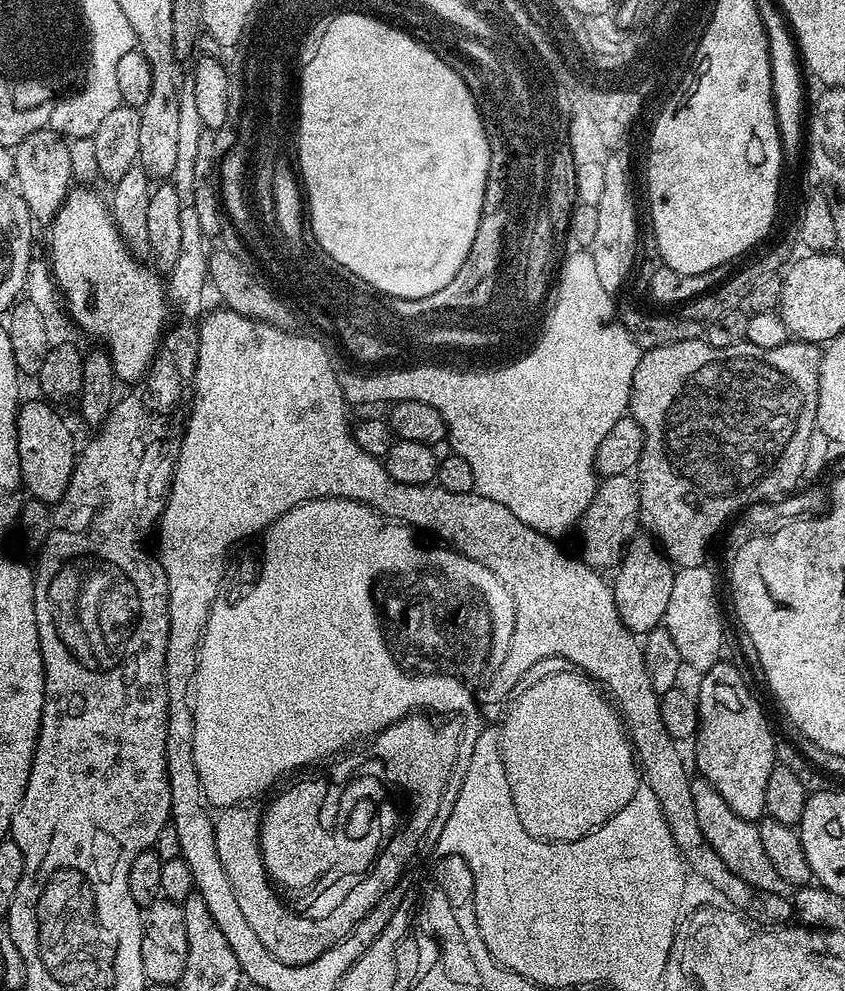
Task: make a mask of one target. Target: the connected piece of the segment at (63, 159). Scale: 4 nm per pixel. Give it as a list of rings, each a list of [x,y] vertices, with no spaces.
[[[46,127],[24,138],[13,152],[15,154],[14,178],[20,196],[27,204],[28,212],[35,221],[49,223],[55,219],[72,186],[73,177],[67,141],[50,127]]]

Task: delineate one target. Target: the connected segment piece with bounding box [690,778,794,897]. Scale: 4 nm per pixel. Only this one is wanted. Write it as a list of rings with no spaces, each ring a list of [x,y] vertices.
[[[693,779],[690,794],[694,798],[694,810],[698,810],[698,827],[704,830],[705,835],[712,841],[712,845],[715,845],[717,851],[720,852],[720,856],[724,856],[728,864],[744,876],[744,880],[759,884],[760,890],[791,897],[794,888],[790,882],[786,882],[778,874],[777,870],[774,870],[773,863],[770,862],[769,855],[762,846],[757,825],[753,821],[734,814],[734,810],[726,806],[726,798],[722,798],[722,794],[718,794],[718,790],[714,790],[714,786],[710,786],[710,782],[706,779]]]

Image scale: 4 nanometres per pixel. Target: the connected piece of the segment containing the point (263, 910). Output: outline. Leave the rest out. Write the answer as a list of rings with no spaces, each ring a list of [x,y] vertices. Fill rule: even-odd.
[[[233,806],[223,809],[215,817],[218,858],[226,870],[226,878],[230,878],[230,886],[234,886],[234,898],[238,898],[238,910],[242,910],[246,922],[250,922],[250,927],[254,930],[254,934],[258,934],[262,946],[266,946],[266,950],[270,950],[270,954],[274,954],[274,958],[278,958],[278,962],[286,962],[290,966],[313,964],[327,948],[333,948],[339,940],[346,939],[352,933],[353,926],[379,900],[385,899],[385,889],[395,889],[397,887],[400,875],[404,872],[404,865],[413,859],[418,848],[418,845],[412,840],[404,840],[404,836],[400,836],[400,840],[396,840],[396,844],[392,844],[392,848],[380,850],[380,856],[376,856],[380,862],[374,864],[376,868],[374,868],[373,874],[368,874],[368,870],[372,872],[372,864],[370,864],[370,868],[362,866],[360,872],[358,872],[358,868],[352,868],[342,858],[338,862],[324,864],[324,868],[320,870],[320,876],[312,876],[314,878],[312,882],[288,884],[282,878],[278,878],[274,874],[274,870],[267,871],[266,866],[261,865],[260,856],[262,854],[256,850],[256,821],[252,817],[252,813],[253,809],[251,807]]]

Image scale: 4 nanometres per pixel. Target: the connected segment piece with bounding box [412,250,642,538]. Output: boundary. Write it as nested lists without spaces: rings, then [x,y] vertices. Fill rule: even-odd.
[[[572,250],[563,257],[563,260],[568,263],[568,268],[559,265],[558,270],[564,273],[564,284],[555,281],[554,296],[564,296],[564,300],[555,300],[560,303],[560,308],[554,304],[551,305],[556,309],[556,312],[553,312],[550,307],[547,309],[542,320],[544,333],[541,334],[540,341],[536,345],[533,343],[523,355],[516,358],[521,358],[521,360],[516,360],[513,364],[506,365],[505,368],[488,368],[485,372],[463,372],[459,367],[445,366],[442,380],[436,380],[436,384],[432,384],[428,380],[428,388],[412,390],[414,402],[426,402],[427,405],[434,406],[438,413],[442,414],[442,418],[448,424],[447,443],[452,443],[451,451],[455,455],[466,458],[470,471],[474,474],[475,492],[494,502],[502,502],[502,506],[506,506],[506,510],[510,510],[510,514],[522,518],[522,522],[526,522],[526,526],[538,530],[538,534],[553,538],[561,538],[560,536],[566,535],[568,528],[575,529],[581,518],[588,513],[588,507],[592,505],[592,499],[595,498],[598,487],[596,451],[602,445],[602,440],[614,430],[614,424],[629,411],[632,402],[634,370],[638,370],[638,362],[642,355],[642,349],[636,344],[635,338],[617,316],[617,301],[614,299],[613,293],[607,292],[598,279],[598,269],[594,267],[591,251]]]

